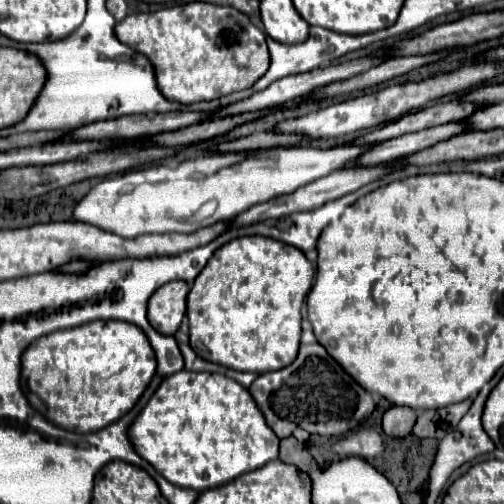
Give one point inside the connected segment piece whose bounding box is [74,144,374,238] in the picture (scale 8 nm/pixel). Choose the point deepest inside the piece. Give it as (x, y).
(182, 194)

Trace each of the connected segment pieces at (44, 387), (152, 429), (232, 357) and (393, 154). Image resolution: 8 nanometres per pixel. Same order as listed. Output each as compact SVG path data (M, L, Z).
M94 320L72 330L38 338L22 356L22 390L28 402L52 424L88 434L128 414L156 374L156 356L136 324Z
M188 370L162 380L146 408L132 422L128 436L136 452L168 482L196 492L228 484L276 460L280 442L244 386L220 374Z
M242 236L214 252L188 294L190 344L198 356L242 372L272 372L296 360L302 306L314 282L314 266L290 244Z
M448 122L448 124L436 126L436 128L420 130L414 134L404 134L404 136L392 138L388 142L376 144L376 148L372 148L372 152L368 156L362 156L358 164L378 164L378 162L390 162L390 160L406 158L414 152L420 152L420 150L430 148L438 142L460 136L468 130L470 130L470 124L466 124L466 122Z

